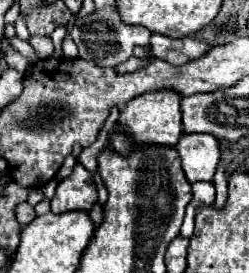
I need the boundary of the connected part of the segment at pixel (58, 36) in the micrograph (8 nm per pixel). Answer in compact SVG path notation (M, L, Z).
M64 27L64 29L58 29L58 31L54 31L54 33L50 35L50 39L52 39L52 43L54 43L54 53L52 53L50 59L62 59L62 57L64 57L64 55L62 55L62 41L64 41L64 37L66 37L66 27Z

